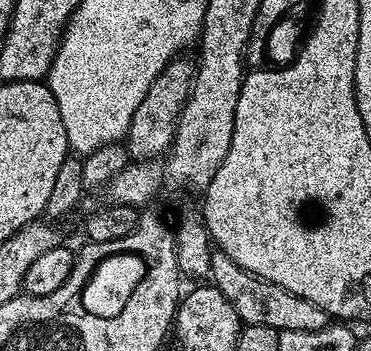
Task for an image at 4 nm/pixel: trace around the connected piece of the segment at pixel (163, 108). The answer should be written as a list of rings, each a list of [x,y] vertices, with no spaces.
[[[183,56],[173,59],[163,69],[161,76],[157,76],[157,80],[153,80],[153,84],[149,84],[149,92],[145,92],[145,100],[141,100],[141,104],[137,104],[137,112],[133,112],[133,120],[129,124],[125,139],[128,155],[134,161],[150,162],[166,155],[170,151],[171,141],[175,138],[175,129],[183,111],[183,105],[187,103],[187,93],[191,91],[191,80],[195,77],[195,66],[192,63],[187,63],[185,59],[186,57]]]

